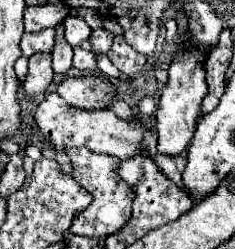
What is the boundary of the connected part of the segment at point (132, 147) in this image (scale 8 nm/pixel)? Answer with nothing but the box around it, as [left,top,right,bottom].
[37,94,187,190]

